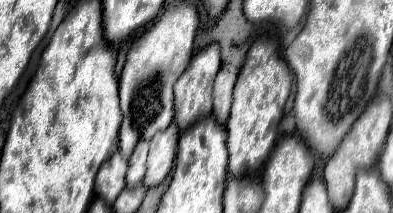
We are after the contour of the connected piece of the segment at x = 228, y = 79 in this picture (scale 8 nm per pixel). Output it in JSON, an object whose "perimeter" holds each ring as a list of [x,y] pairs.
{"perimeter":[[[224,64],[214,80],[214,112],[212,112],[212,116],[220,124],[226,124],[226,120],[228,120],[230,106],[232,106],[232,88],[236,84],[238,70],[240,70],[238,66]]]}

